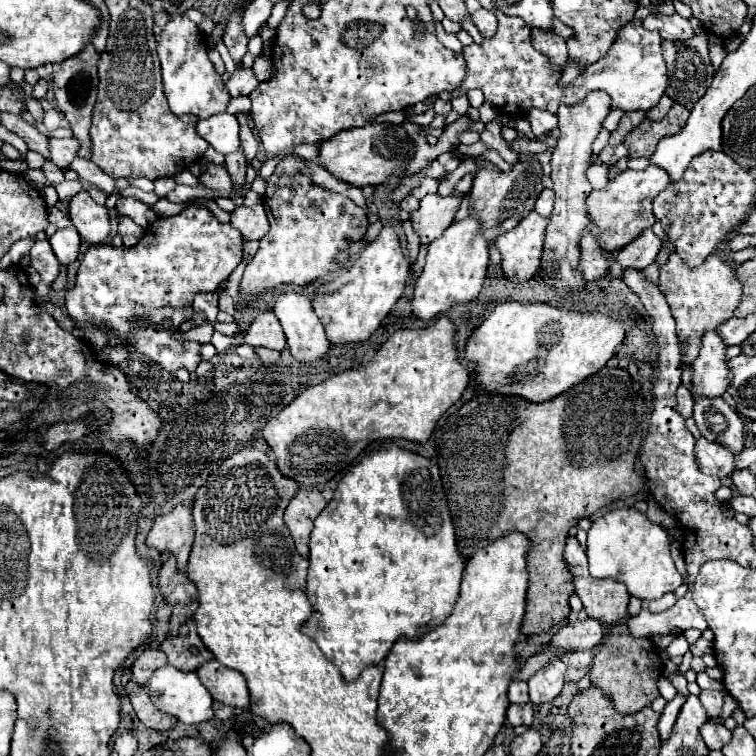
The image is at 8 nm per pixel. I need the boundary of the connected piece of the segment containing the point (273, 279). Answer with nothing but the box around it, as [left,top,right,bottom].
[238,154,368,308]

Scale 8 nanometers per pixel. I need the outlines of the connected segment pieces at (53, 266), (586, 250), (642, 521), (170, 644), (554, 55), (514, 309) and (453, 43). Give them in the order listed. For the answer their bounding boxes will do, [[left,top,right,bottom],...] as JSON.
[[30,240,60,296],[580,232,610,280],[586,508,682,602],[162,636,214,672],[532,20,574,66],[464,302,624,402],[433,20,463,53]]

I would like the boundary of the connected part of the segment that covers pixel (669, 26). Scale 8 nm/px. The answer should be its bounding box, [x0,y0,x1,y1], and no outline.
[644,12,694,42]

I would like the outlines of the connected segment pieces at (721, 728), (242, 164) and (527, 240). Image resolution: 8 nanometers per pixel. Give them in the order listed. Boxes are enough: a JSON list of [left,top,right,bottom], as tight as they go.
[[700,720,732,750],[226,150,248,188],[496,212,548,280]]

